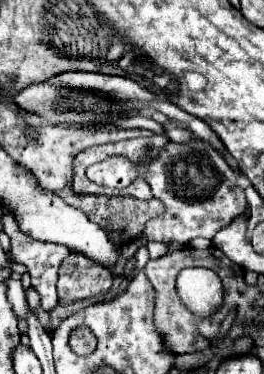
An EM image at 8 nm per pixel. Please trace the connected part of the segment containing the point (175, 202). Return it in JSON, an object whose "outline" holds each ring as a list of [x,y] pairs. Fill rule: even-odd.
{"outline":[[[192,137],[188,143],[168,141],[160,155],[156,155],[146,167],[134,165],[134,161],[112,155],[86,169],[86,177],[104,187],[128,187],[136,177],[144,177],[152,189],[154,199],[162,201],[164,213],[146,223],[144,235],[150,241],[178,241],[182,245],[196,237],[212,239],[220,229],[228,227],[234,217],[242,215],[248,201],[244,191],[236,185],[236,173],[224,161],[224,157],[204,139]]]}

